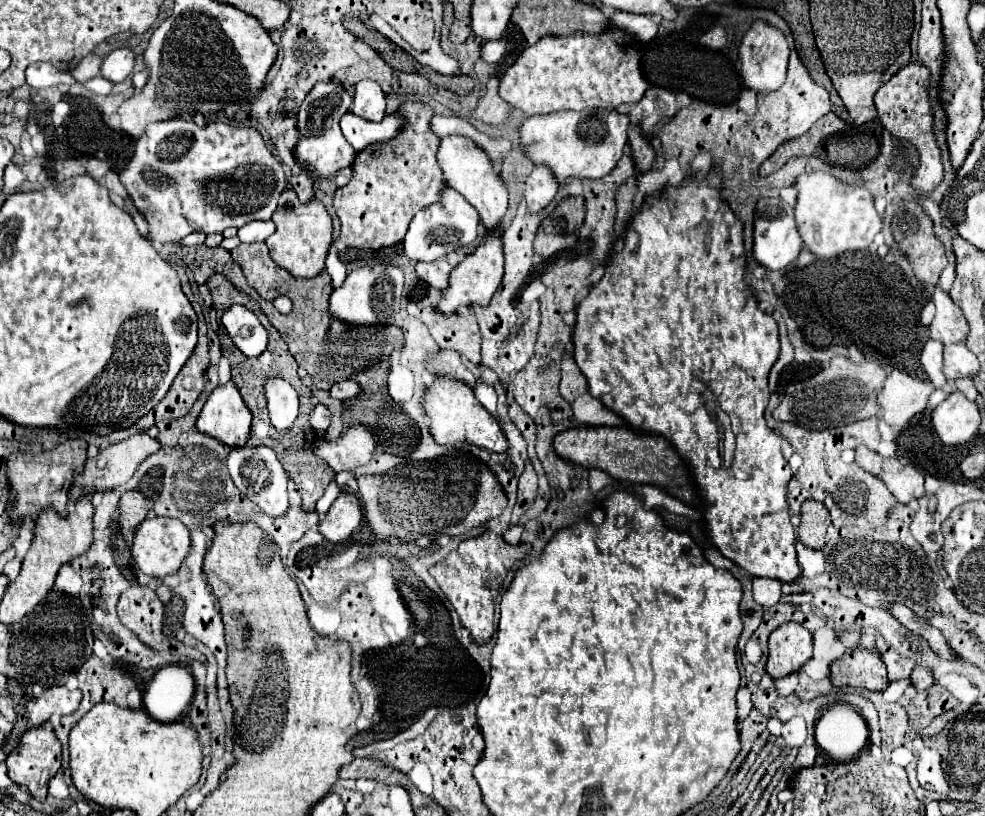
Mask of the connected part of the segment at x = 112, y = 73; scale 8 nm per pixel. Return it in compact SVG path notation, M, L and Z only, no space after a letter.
M120 47L120 49L114 49L110 51L106 57L106 61L102 61L102 67L100 67L100 73L110 81L110 83L120 83L124 81L132 69L134 69L134 53L128 49L128 47Z

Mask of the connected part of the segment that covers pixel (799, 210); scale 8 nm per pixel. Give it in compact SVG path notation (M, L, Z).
M814 171L804 173L794 183L798 199L794 205L796 227L800 227L800 237L810 253L818 259L836 259L844 253L866 251L874 235L882 229L882 219L874 209L874 199L870 191L862 185L846 185L830 173Z

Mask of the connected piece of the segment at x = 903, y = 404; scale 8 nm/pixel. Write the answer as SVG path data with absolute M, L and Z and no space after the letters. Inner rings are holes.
M894 369L878 393L880 417L892 427L906 425L916 413L922 413L926 409L926 401L932 391L934 385L930 381L912 379Z

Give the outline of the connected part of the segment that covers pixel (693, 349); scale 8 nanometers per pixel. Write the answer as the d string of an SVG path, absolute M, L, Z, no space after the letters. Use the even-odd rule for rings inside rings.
M710 171L704 179L686 179L682 187L666 187L660 195L648 197L646 205L636 211L636 217L632 225L626 229L624 247L618 251L614 247L614 253L610 261L604 267L604 277L590 289L590 293L580 301L578 305L578 321L572 335L574 343L574 361L588 379L590 393L600 399L610 411L620 415L632 429L638 433L660 433L664 439L672 441L672 447L678 449L680 457L686 461L688 469L692 471L692 479L696 481L696 487L700 495L704 497L706 509L702 511L704 523L706 523L706 535L708 539L718 547L718 551L734 561L738 567L748 571L752 577L772 577L778 581L792 583L802 575L798 563L796 563L796 533L790 523L790 511L788 511L788 483L792 479L792 469L788 465L788 457L792 455L792 447L784 437L774 435L772 429L768 429L764 421L764 409L768 405L768 373L772 365L776 363L780 355L780 341L778 341L778 325L772 317L762 313L758 309L758 303L744 283L744 239L742 239L742 223L738 217L724 205L720 197L720 189L710 189L710 185L720 187L720 171ZM716 409L722 409L728 415L730 429L736 435L736 455L732 469L724 469L724 423L718 419Z

